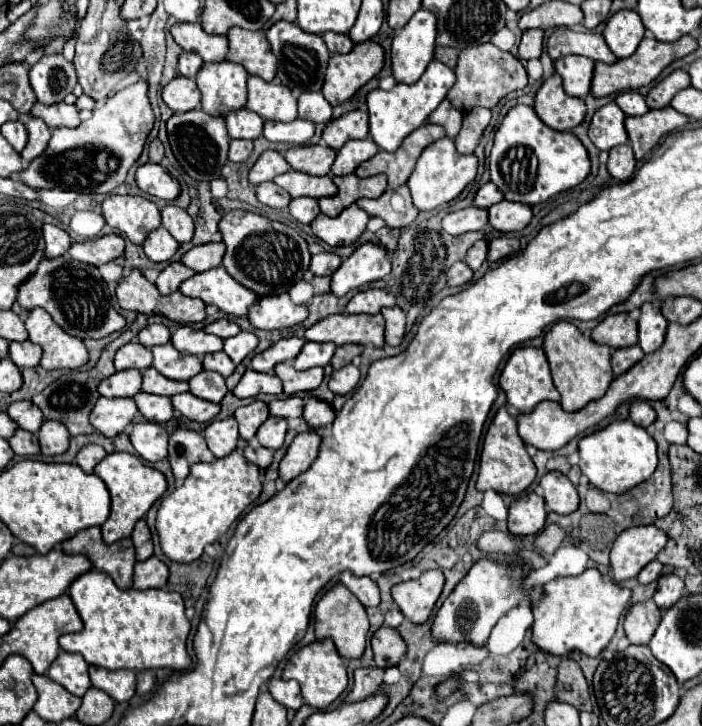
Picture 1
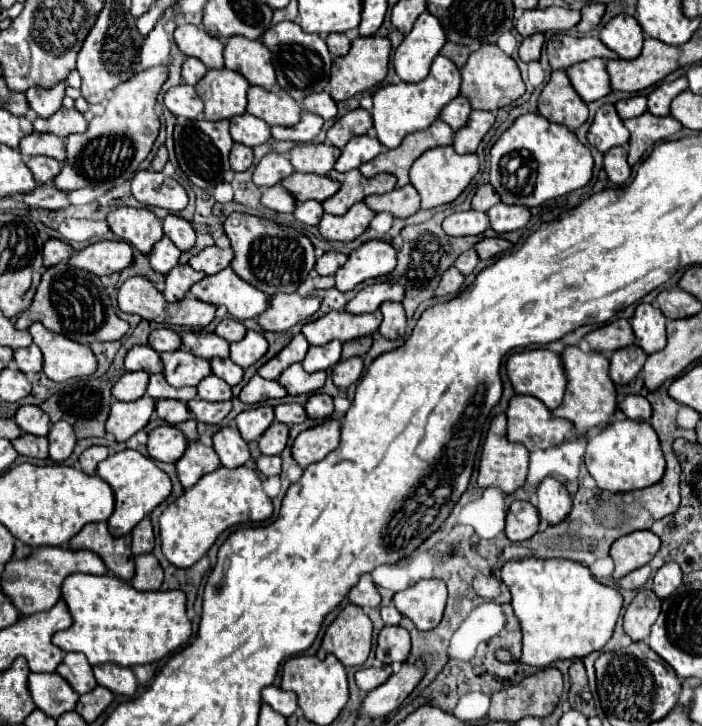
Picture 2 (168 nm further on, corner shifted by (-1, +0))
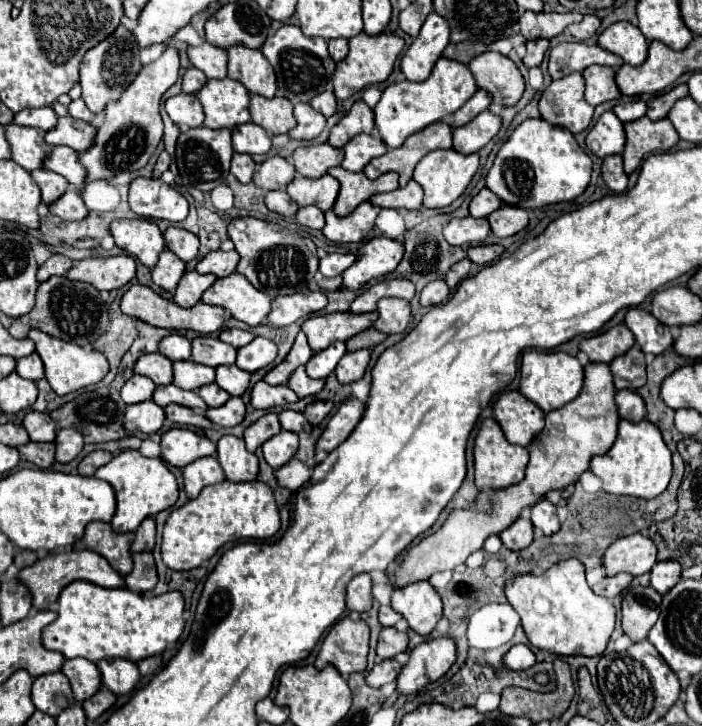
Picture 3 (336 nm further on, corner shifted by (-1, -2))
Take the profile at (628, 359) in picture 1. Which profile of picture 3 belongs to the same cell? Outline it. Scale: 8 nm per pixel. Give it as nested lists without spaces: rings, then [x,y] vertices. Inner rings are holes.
[[[632,347],[610,363],[616,389],[638,389],[646,383],[646,363],[640,347]]]

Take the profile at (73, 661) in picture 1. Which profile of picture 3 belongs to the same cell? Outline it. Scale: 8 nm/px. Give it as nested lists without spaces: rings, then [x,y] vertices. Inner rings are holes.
[[[68,659],[62,667],[62,673],[70,679],[74,699],[78,703],[90,699],[102,685],[102,677],[96,663],[90,663],[88,659]]]

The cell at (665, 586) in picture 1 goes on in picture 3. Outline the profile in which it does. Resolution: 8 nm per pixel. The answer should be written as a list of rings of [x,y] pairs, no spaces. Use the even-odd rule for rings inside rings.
[[[660,561],[650,571],[650,585],[660,593],[668,593],[680,581],[682,567],[678,561]]]

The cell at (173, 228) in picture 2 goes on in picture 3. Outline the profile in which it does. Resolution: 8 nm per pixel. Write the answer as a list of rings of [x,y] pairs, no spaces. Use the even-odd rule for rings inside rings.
[[[170,227],[164,233],[166,239],[166,247],[178,255],[182,261],[192,261],[198,257],[198,237],[186,229],[178,229],[178,227]]]

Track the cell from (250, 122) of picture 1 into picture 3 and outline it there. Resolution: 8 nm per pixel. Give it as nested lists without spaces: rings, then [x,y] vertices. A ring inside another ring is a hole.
[[[244,123],[232,129],[232,147],[236,153],[264,155],[270,151],[270,135],[256,123]]]

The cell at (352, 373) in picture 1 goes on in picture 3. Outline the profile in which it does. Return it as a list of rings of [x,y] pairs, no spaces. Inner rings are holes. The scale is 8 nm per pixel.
[[[370,349],[346,353],[336,367],[338,381],[340,383],[354,383],[354,381],[362,379],[368,369],[368,363],[370,363]]]

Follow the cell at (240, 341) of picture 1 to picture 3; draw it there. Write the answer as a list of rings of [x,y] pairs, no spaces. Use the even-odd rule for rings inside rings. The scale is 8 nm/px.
[[[256,337],[252,343],[238,349],[236,365],[248,373],[254,373],[254,371],[270,365],[276,359],[276,355],[278,355],[276,343],[272,343],[270,339],[264,339],[264,337]]]

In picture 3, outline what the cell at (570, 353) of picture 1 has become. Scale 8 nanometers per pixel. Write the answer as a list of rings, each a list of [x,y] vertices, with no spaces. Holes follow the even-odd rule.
[[[588,363],[584,367],[584,389],[582,393],[566,403],[560,409],[554,409],[546,415],[546,427],[548,433],[546,451],[540,453],[536,447],[532,449],[530,463],[526,469],[526,477],[518,485],[510,485],[506,489],[498,491],[480,491],[476,501],[464,509],[454,509],[444,525],[424,537],[418,545],[406,551],[404,561],[394,571],[394,587],[406,587],[416,581],[426,581],[434,573],[454,569],[456,565],[464,563],[466,557],[478,549],[482,549],[484,541],[490,535],[502,533],[514,519],[520,517],[520,511],[524,507],[532,507],[542,499],[548,491],[562,491],[568,485],[576,483],[584,471],[590,467],[590,459],[594,455],[606,453],[616,439],[616,427],[618,427],[618,411],[614,403],[616,389],[612,385],[612,373],[606,363]]]

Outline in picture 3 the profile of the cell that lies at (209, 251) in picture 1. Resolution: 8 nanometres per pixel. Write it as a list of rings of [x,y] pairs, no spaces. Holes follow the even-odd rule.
[[[214,251],[208,253],[204,259],[200,259],[196,271],[198,273],[212,273],[216,277],[226,277],[236,271],[236,265],[240,261],[240,255],[236,251]]]

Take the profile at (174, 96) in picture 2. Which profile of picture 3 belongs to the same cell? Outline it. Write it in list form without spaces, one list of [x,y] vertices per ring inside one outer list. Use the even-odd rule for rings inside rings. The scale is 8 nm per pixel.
[[[180,93],[176,97],[170,97],[166,101],[166,113],[180,127],[192,129],[192,127],[198,127],[204,123],[204,111],[202,111],[202,105],[198,103],[196,95]]]

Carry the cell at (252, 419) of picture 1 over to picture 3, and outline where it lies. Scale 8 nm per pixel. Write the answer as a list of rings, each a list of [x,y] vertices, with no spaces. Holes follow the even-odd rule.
[[[266,413],[264,417],[260,417],[254,425],[250,425],[244,431],[244,443],[248,451],[256,451],[258,447],[262,447],[268,439],[272,439],[274,435],[280,433],[280,421],[276,413]]]

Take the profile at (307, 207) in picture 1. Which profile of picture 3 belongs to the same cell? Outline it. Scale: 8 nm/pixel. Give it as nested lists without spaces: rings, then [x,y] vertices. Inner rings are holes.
[[[300,207],[296,213],[296,221],[300,225],[306,225],[310,229],[322,229],[324,227],[324,213],[318,207]]]

